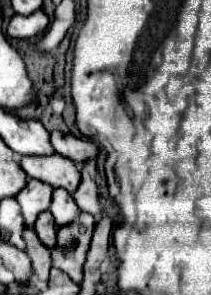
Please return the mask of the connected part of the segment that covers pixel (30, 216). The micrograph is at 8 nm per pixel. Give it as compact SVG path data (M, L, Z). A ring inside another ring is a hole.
M28 180L26 188L16 196L16 200L22 206L22 216L24 216L26 224L34 224L38 214L42 214L50 208L52 192L54 192L54 188L46 186L46 182Z

